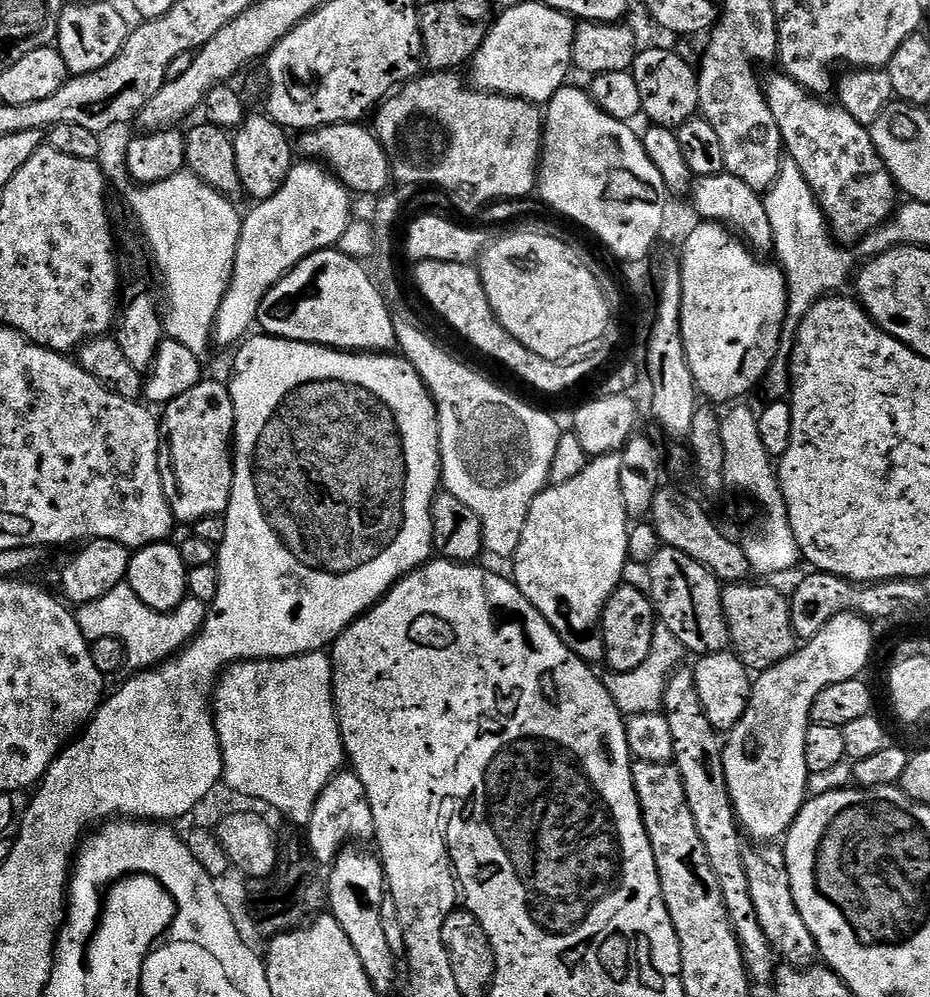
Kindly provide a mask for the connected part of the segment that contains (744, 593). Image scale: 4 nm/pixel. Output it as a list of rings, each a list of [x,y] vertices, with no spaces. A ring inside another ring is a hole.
[[[732,582],[721,591],[722,610],[728,623],[731,651],[748,669],[759,674],[791,656],[798,647],[798,637],[790,622],[789,597],[772,584]]]

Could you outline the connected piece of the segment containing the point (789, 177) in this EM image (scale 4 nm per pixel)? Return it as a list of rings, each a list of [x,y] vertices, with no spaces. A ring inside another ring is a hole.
[[[785,158],[780,163],[778,178],[768,187],[768,191],[763,193],[763,197],[766,218],[770,218],[770,230],[774,230],[774,256],[777,256],[775,259],[779,268],[784,271],[788,283],[788,313],[780,335],[780,349],[776,351],[774,362],[768,367],[762,381],[762,389],[764,388],[765,394],[768,395],[767,399],[773,401],[785,399],[792,387],[792,345],[796,343],[796,332],[800,329],[804,315],[825,296],[843,289],[840,287],[847,280],[849,283],[850,273],[857,264],[853,249],[834,239],[815,194],[810,190],[802,170],[798,170],[791,158]]]

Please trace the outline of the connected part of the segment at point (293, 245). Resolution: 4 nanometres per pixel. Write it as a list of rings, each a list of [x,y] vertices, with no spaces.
[[[296,162],[281,188],[243,217],[232,280],[216,315],[217,345],[239,345],[249,335],[248,327],[256,324],[258,306],[265,294],[302,258],[339,245],[354,216],[351,199],[348,189],[323,163]]]

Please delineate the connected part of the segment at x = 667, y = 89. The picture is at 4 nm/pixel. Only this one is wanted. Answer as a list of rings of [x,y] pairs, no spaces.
[[[641,47],[636,53],[636,61],[632,63],[630,73],[638,84],[641,113],[645,117],[648,115],[655,127],[675,130],[699,113],[697,69],[693,65],[691,68],[678,53],[668,48]]]

